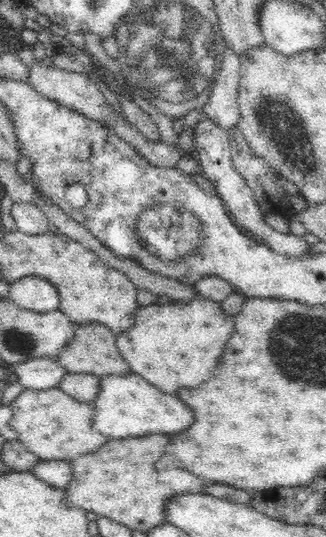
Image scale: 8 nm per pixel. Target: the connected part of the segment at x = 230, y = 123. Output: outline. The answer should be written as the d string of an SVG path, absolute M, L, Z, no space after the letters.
M226 42L221 56L223 57L220 60L219 73L216 73L216 82L201 112L206 115L206 119L216 123L224 132L228 132L232 127L236 127L240 120L237 94L241 77L241 58L229 50Z

